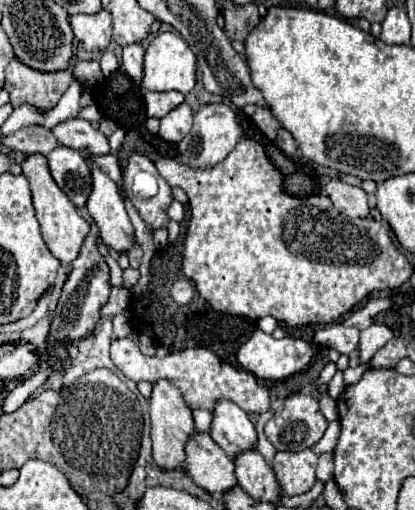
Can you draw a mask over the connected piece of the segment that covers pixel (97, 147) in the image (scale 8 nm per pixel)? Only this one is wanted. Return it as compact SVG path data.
M83 119L61 121L51 131L57 137L57 141L65 147L71 147L77 151L89 147L91 153L103 155L103 157L111 153L107 137L103 137L103 133L99 129L93 129L89 121L83 121Z

